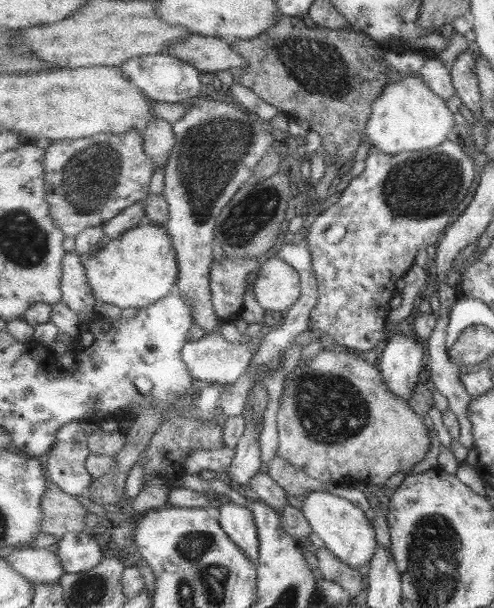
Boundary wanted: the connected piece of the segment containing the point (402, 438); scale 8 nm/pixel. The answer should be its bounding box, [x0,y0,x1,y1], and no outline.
[276,347,430,547]

